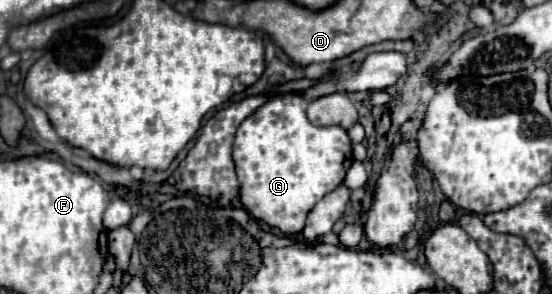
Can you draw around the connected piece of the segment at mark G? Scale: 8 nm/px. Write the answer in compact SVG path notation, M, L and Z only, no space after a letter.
M273 95L255 109L241 125L233 143L233 161L241 181L241 203L255 217L271 227L279 227L285 235L299 235L305 227L307 213L323 195L343 183L353 163L351 141L343 127L315 127L305 115L305 99L297 95Z

